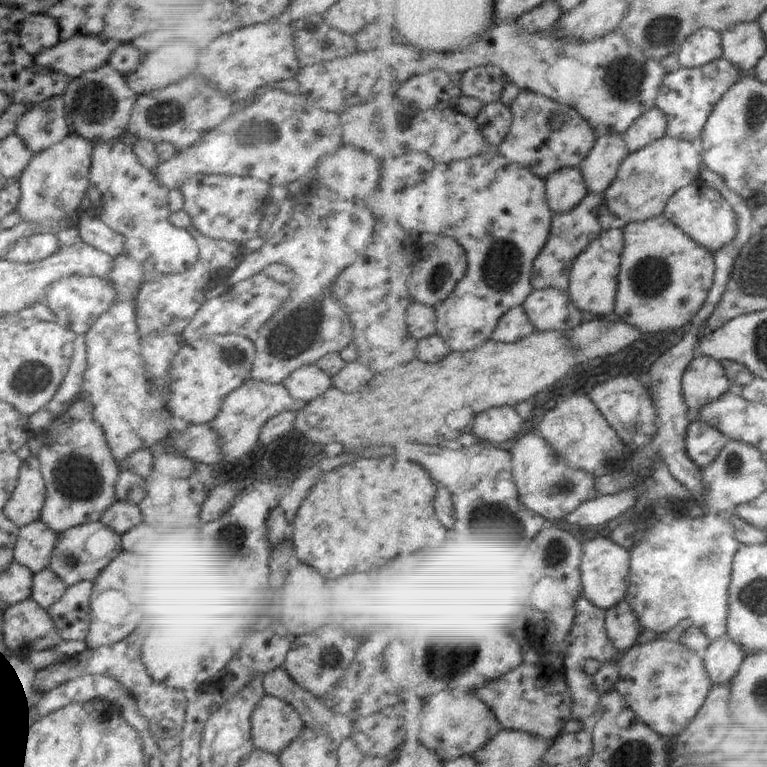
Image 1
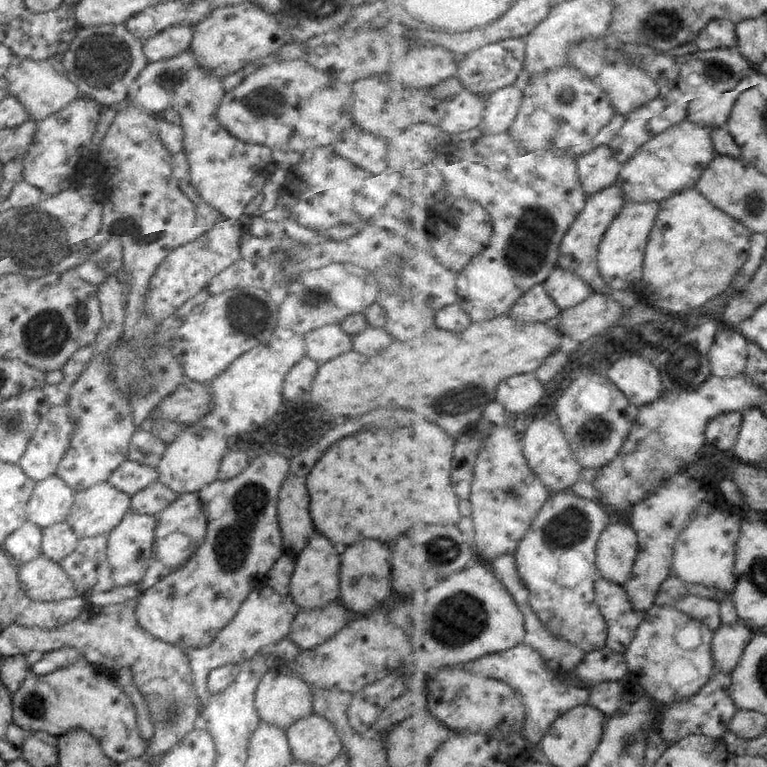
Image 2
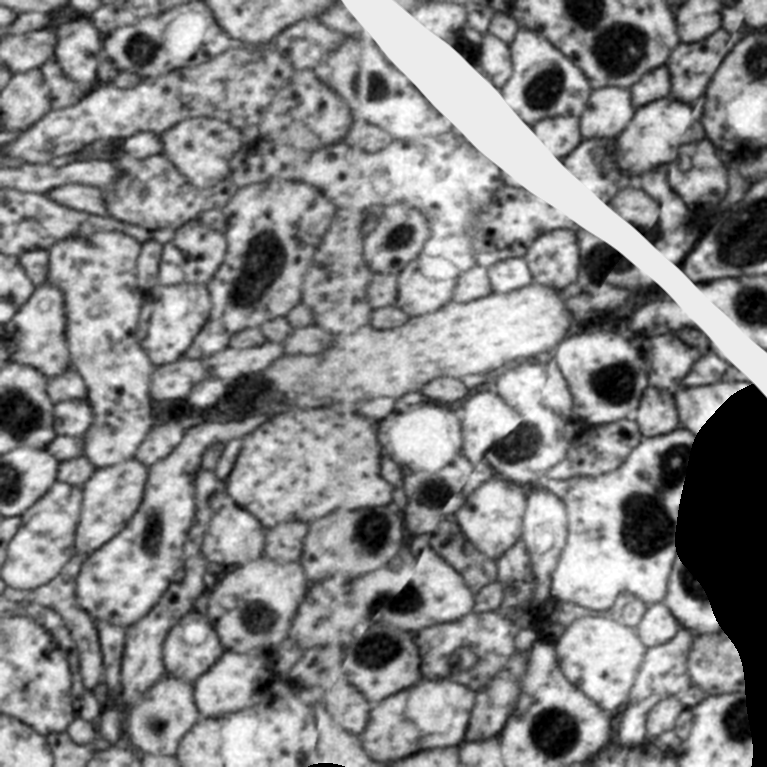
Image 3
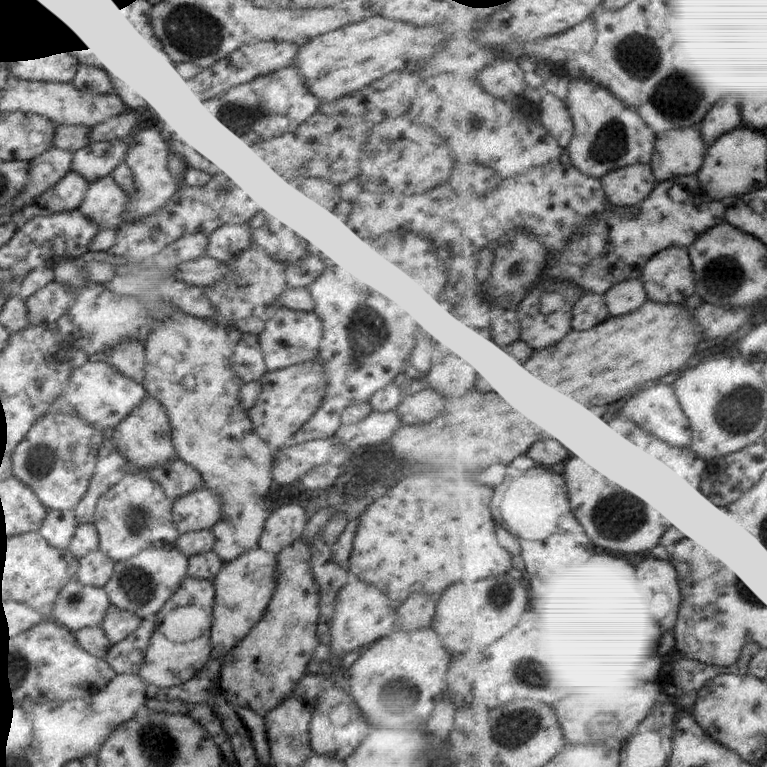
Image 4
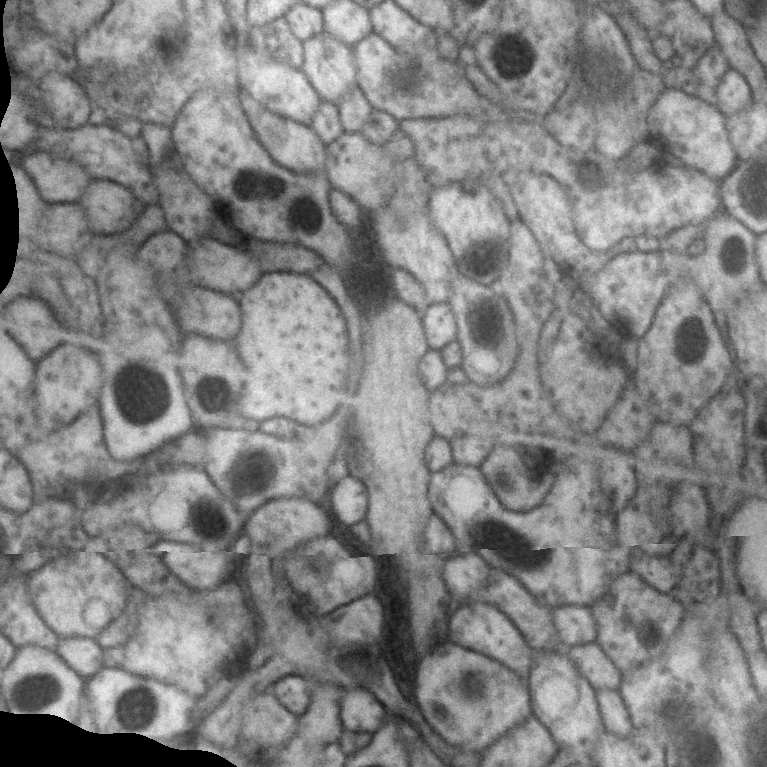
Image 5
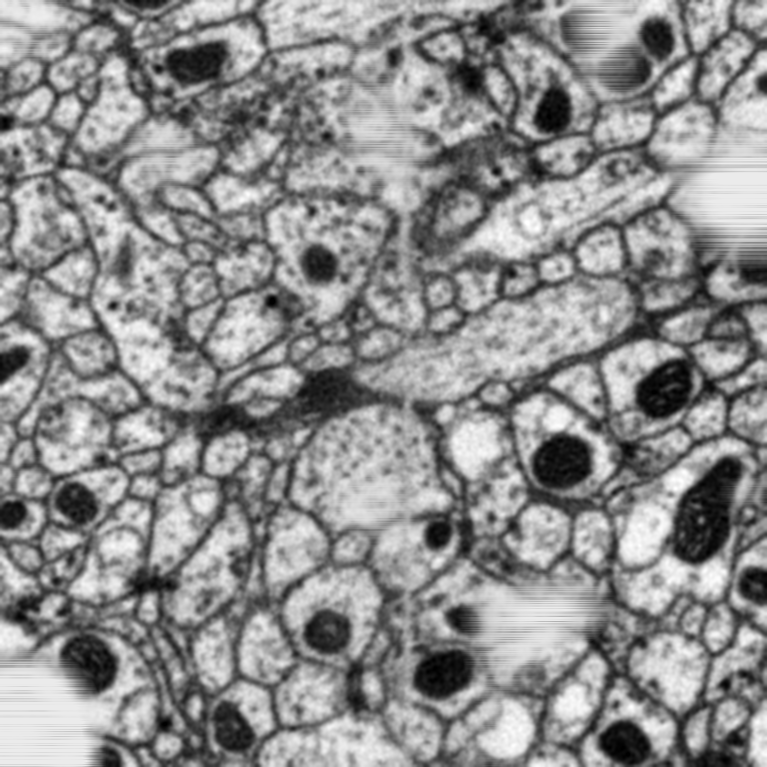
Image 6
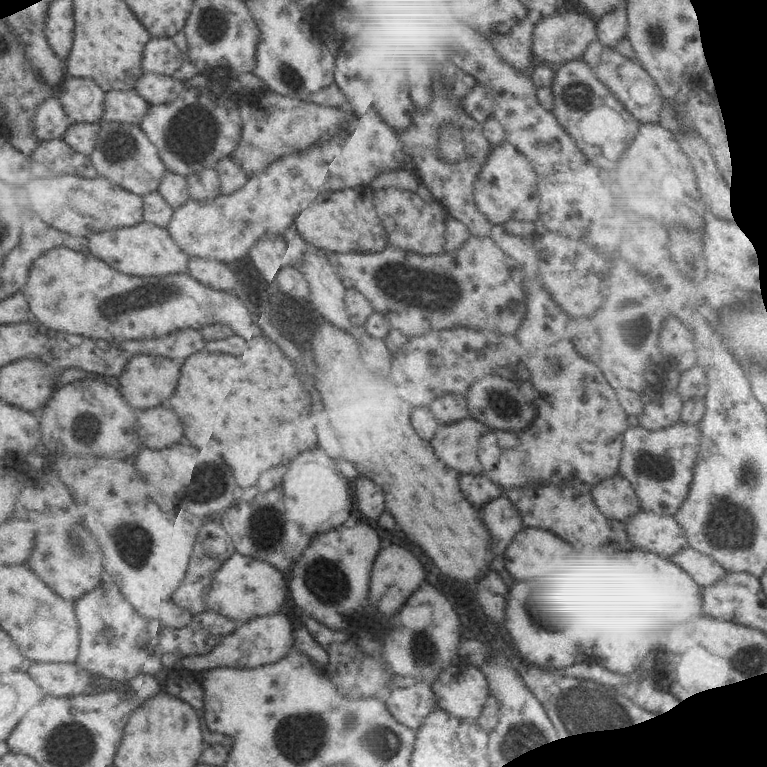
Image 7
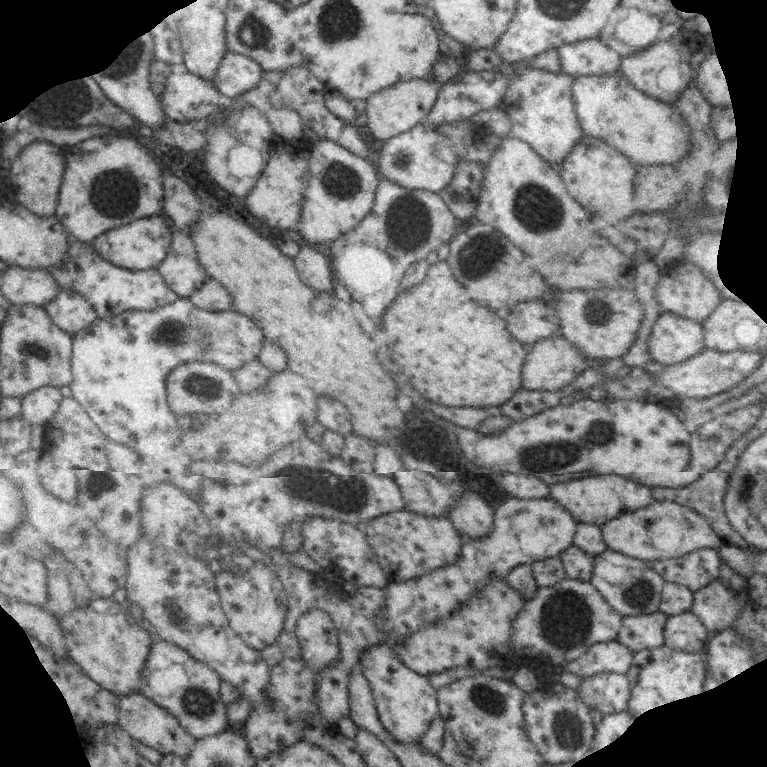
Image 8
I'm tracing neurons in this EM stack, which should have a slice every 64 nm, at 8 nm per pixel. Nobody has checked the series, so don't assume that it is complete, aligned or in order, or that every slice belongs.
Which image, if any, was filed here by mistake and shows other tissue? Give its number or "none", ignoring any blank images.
none

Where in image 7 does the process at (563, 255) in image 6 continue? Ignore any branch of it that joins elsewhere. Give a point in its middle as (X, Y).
(502, 520)

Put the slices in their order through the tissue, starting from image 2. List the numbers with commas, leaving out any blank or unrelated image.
2, 5, 1, 8, 7, 3, 4, 6

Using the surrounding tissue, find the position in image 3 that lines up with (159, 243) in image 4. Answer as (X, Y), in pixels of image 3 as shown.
(73, 142)

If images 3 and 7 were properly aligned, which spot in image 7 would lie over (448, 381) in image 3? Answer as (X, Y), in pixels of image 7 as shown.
(377, 497)

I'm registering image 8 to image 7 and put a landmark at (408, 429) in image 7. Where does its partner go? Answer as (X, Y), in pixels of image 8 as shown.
(287, 346)

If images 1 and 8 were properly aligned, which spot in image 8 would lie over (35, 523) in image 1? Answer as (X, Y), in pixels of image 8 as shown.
(624, 639)

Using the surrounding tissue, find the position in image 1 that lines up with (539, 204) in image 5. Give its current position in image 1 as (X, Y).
(164, 316)

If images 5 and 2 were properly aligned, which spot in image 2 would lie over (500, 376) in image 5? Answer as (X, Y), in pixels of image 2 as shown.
(364, 273)

